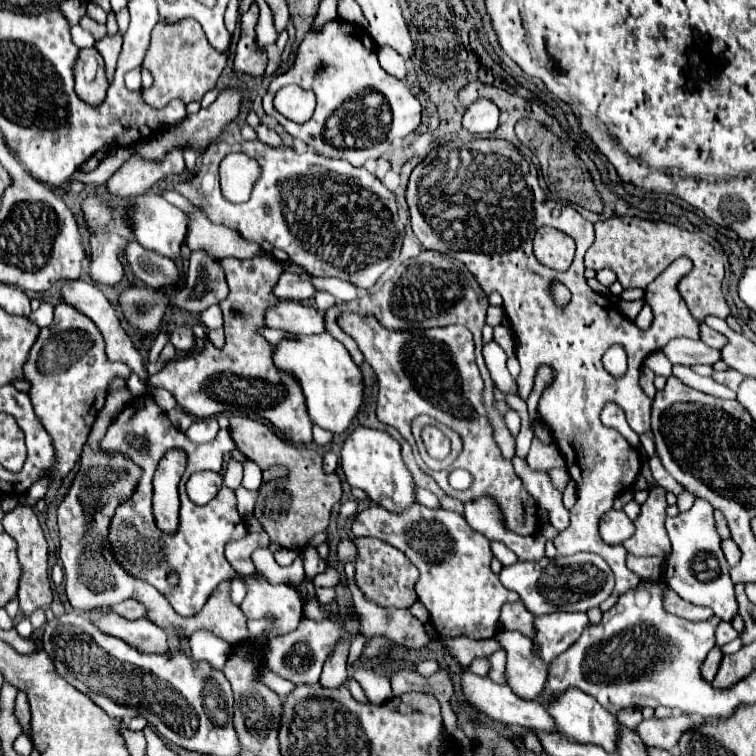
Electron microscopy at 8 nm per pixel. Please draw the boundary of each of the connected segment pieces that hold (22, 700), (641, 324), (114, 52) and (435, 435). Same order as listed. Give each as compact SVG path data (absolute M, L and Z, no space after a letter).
M19 691L17 693L17 719L21 721L21 727L23 727L23 733L29 737L29 703L27 703L27 697L25 697L25 691Z
M645 303L645 305L643 305L643 309L639 311L639 315L637 315L635 323L637 323L637 327L639 327L639 329L647 329L647 327L651 325L651 321L653 321L653 311L651 311L649 303Z
M111 35L111 37L103 37L103 39L95 42L95 48L103 55L106 76L108 82L111 83L117 65L117 57L121 51L121 35Z
M423 427L421 431L423 445L433 459L445 459L451 451L451 441L437 427Z

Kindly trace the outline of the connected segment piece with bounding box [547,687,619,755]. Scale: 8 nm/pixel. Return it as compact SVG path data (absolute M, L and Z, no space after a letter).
M569 689L565 691L561 697L557 697L557 701L549 703L547 707L549 715L555 719L555 729L577 741L577 743L593 743L593 745L601 745L607 753L617 755L617 739L619 739L619 723L615 719L615 715L611 715L609 711L605 711L593 697L585 695L583 691L577 689Z

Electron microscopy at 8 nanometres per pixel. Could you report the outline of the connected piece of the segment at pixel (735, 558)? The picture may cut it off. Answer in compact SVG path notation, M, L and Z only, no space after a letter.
M723 539L723 541L721 541L721 549L723 549L723 555L725 555L729 567L733 567L733 565L739 563L741 551L739 551L739 547L733 543L733 539Z

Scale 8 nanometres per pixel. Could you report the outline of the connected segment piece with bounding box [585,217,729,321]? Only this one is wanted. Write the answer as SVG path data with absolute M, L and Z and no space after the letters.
M611 217L605 221L597 221L594 225L595 239L593 245L587 249L585 255L585 267L599 271L599 269L613 269L617 275L617 281L623 285L623 289L641 287L645 289L657 273L661 273L663 265L669 265L677 257L689 257L694 265L690 276L682 279L678 284L678 291L683 297L689 313L703 321L709 315L725 319L729 315L729 307L721 295L721 281L723 281L723 259L721 255L703 239L699 239L695 233L689 233L685 229L679 229L671 223L651 223L635 217Z

